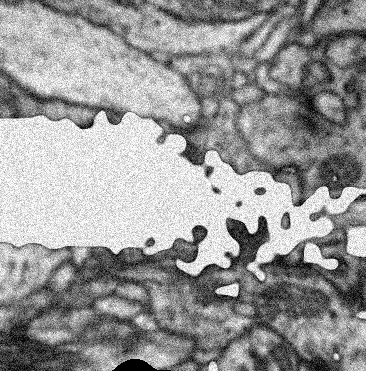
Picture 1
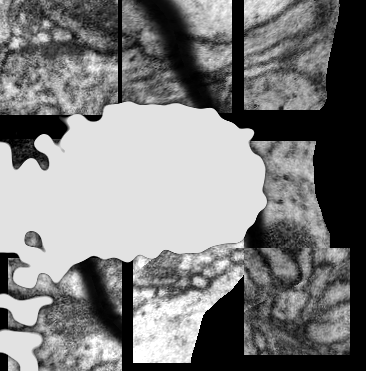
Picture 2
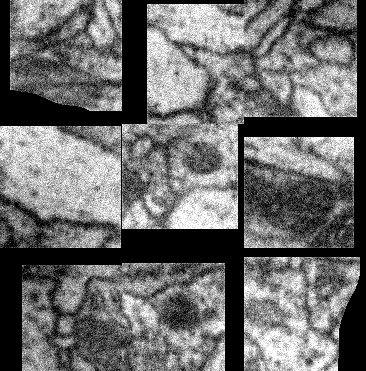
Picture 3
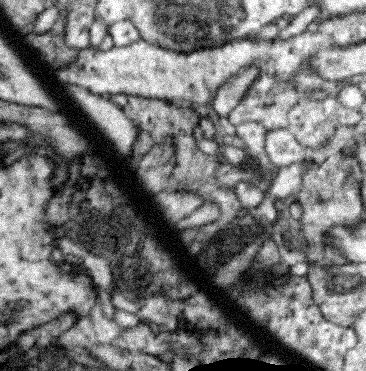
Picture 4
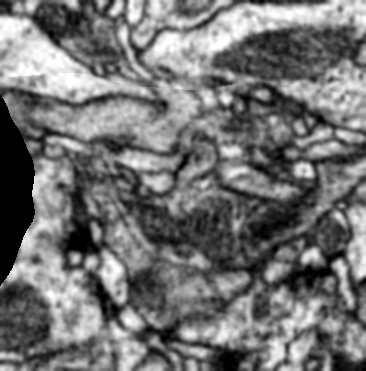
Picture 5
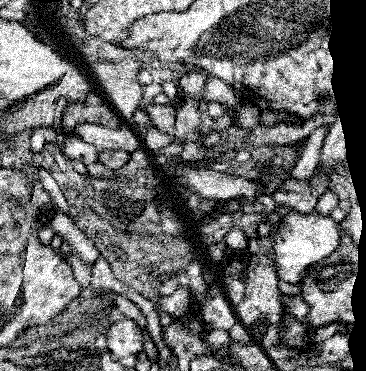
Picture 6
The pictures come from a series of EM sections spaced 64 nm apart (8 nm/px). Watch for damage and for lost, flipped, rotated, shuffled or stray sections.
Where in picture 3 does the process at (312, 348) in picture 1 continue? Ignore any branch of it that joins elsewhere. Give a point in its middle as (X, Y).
(172, 336)

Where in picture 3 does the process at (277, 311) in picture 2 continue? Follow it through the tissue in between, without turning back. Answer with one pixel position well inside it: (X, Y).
(143, 146)

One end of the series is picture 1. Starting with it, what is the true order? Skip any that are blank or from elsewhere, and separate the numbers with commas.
1, 3, 4, 2, 5, 6

